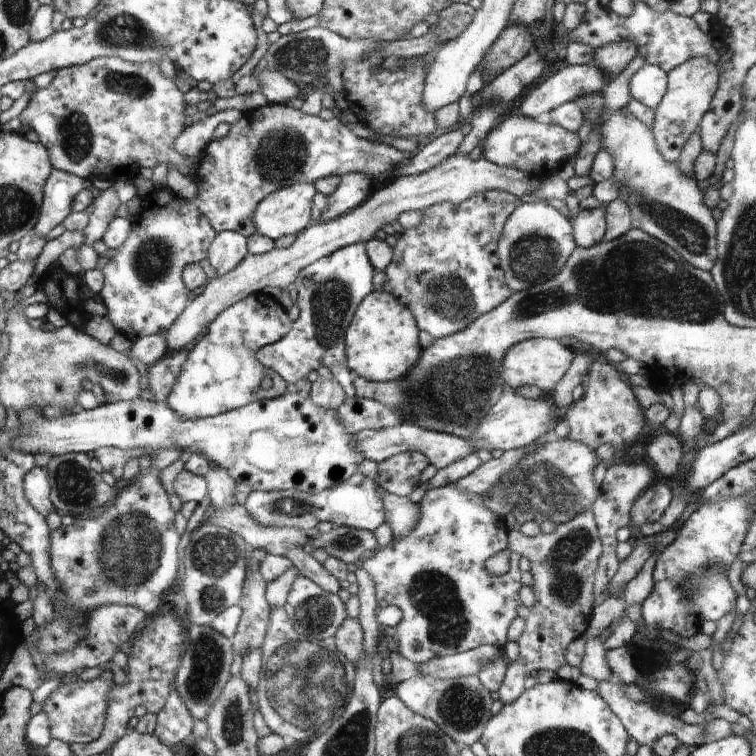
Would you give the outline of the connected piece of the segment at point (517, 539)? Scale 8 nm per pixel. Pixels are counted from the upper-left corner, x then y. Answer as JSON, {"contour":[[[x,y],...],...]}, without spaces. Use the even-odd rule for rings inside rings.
{"contour":[[[591,510],[580,513],[572,520],[557,527],[551,534],[538,533],[535,537],[524,536],[517,528],[509,530],[509,549],[530,562],[534,577],[533,590],[536,602],[525,620],[519,644],[519,660],[526,676],[538,670],[557,670],[566,664],[566,648],[588,628],[594,607],[594,575],[602,556],[597,522]]]}

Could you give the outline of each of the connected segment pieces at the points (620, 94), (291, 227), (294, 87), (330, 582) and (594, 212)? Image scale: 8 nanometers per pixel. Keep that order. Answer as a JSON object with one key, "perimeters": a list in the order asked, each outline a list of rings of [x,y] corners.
{"perimeters":[[[[638,54],[632,59],[632,62],[626,68],[607,84],[604,91],[604,99],[606,100],[606,110],[613,112],[615,110],[626,109],[627,104],[632,99],[630,92],[630,79],[640,69],[644,62],[644,54]]],[[[295,182],[265,196],[253,214],[256,234],[275,241],[306,230],[312,223],[311,204],[316,193],[313,184]]],[[[264,66],[258,67],[256,76],[261,84],[261,93],[270,103],[285,103],[292,98],[304,97],[308,92],[308,89],[288,80],[281,72],[271,71]]],[[[293,548],[288,550],[284,556],[291,560],[298,574],[312,579],[320,588],[335,595],[342,590],[338,580],[324,568],[323,564],[316,561],[308,550]]],[[[606,204],[601,208],[583,209],[571,221],[573,237],[578,247],[588,248],[604,242],[608,229],[605,208]]]]}

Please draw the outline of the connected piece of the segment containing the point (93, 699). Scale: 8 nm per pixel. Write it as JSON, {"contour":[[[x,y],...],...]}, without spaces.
{"contour":[[[67,676],[62,684],[42,703],[42,710],[49,718],[51,736],[65,743],[91,743],[100,738],[108,714],[109,692],[114,680],[80,681],[76,676]]]}

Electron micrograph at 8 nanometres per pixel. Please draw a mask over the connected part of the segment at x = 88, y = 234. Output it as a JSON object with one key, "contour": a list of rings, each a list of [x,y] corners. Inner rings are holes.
{"contour":[[[115,186],[100,191],[100,194],[94,199],[93,205],[93,212],[90,213],[88,224],[83,230],[84,243],[91,247],[94,242],[102,240],[108,225],[116,218],[116,213],[120,208],[121,202],[116,195]]]}

